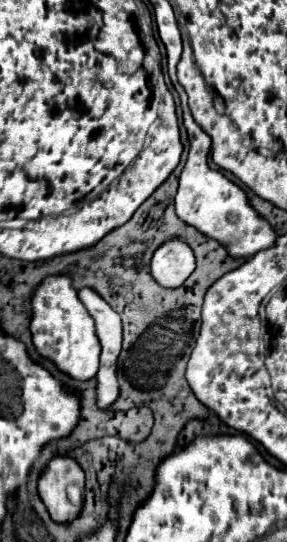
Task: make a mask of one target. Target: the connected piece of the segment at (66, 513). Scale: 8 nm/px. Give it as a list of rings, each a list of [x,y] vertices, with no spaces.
[[[55,456],[45,466],[45,470],[41,472],[39,482],[37,482],[39,496],[49,510],[49,516],[55,522],[67,522],[79,514],[79,508],[75,504],[71,504],[67,498],[69,484],[83,488],[85,486],[83,470],[79,468],[79,464],[75,464],[75,460]]]

